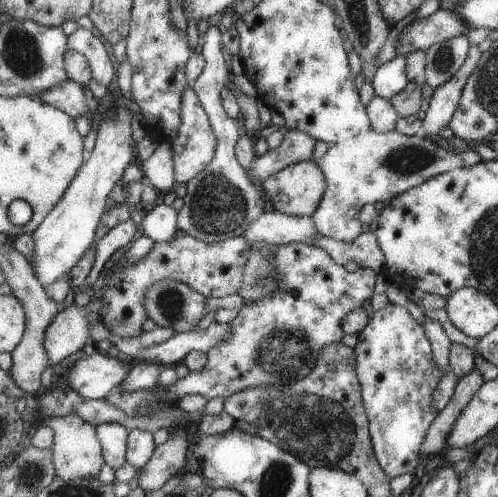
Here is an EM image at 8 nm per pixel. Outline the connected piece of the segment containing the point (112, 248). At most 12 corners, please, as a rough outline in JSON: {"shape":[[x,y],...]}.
{"shape":[[129,219],[96,243],[94,264],[85,279],[92,285],[107,260],[137,232]]}

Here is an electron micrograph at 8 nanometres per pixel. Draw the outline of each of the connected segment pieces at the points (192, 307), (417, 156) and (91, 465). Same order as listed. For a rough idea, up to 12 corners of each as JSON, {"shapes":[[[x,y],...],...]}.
{"shapes":[[[161,279],[147,288],[144,312],[175,333],[197,329],[205,297]],[[369,129],[313,160],[321,237],[361,233],[363,205],[480,163],[432,138]],[[73,412],[45,419],[54,463],[70,481],[99,476],[96,427]]]}

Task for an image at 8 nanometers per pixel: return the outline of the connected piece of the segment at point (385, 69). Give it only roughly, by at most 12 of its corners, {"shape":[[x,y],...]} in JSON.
{"shape":[[403,55],[379,65],[373,94],[390,101],[408,84]]}

